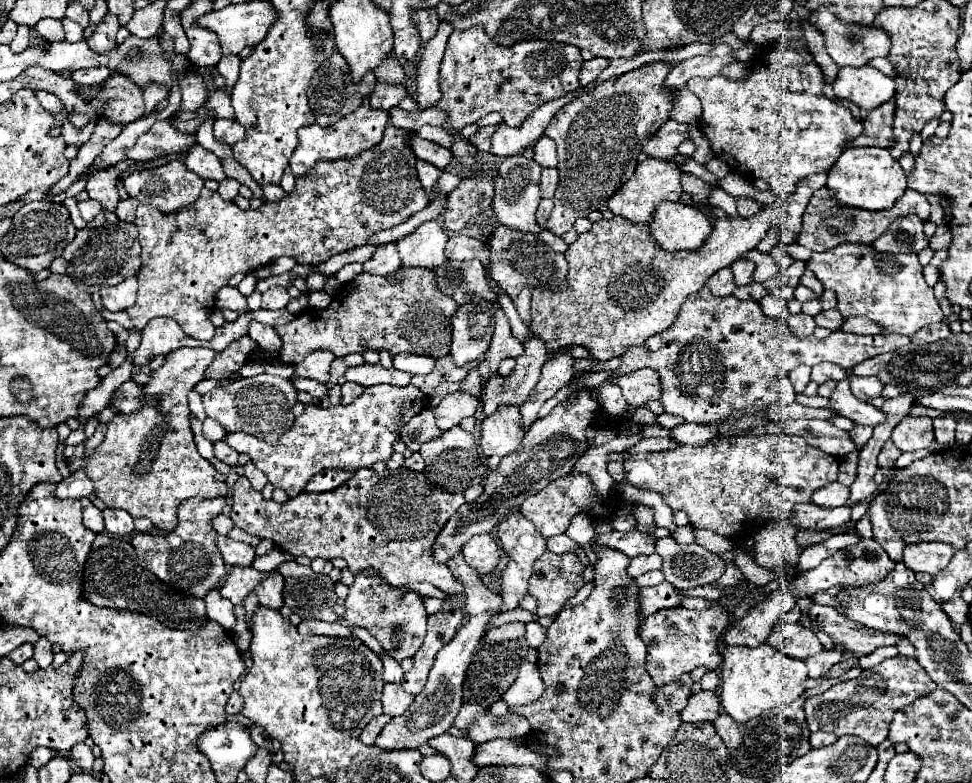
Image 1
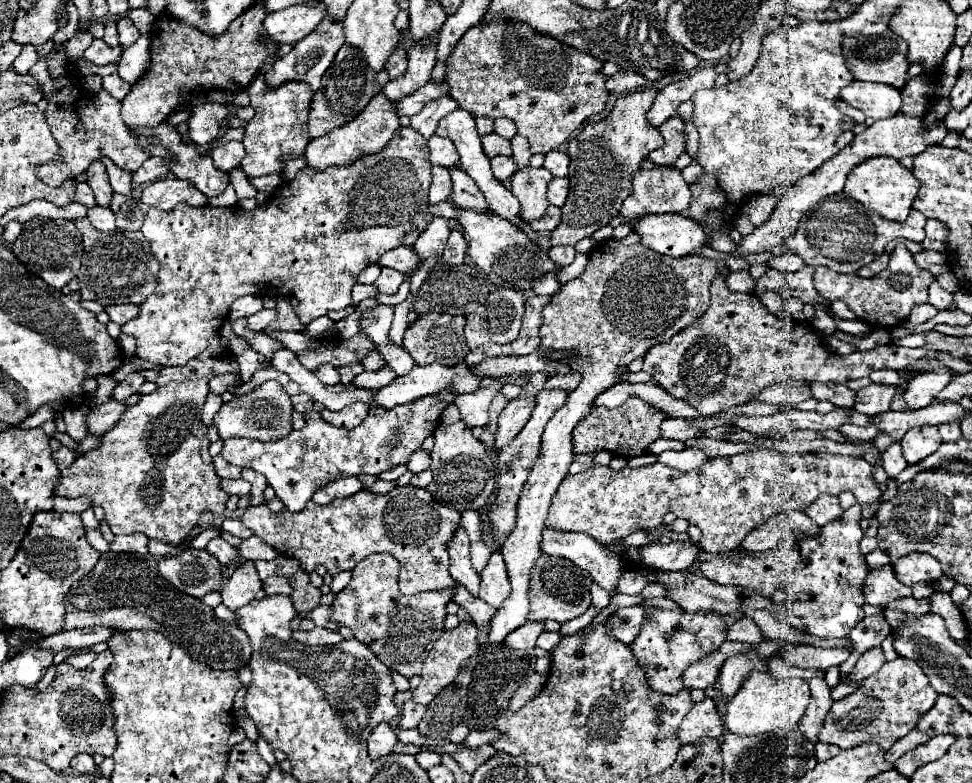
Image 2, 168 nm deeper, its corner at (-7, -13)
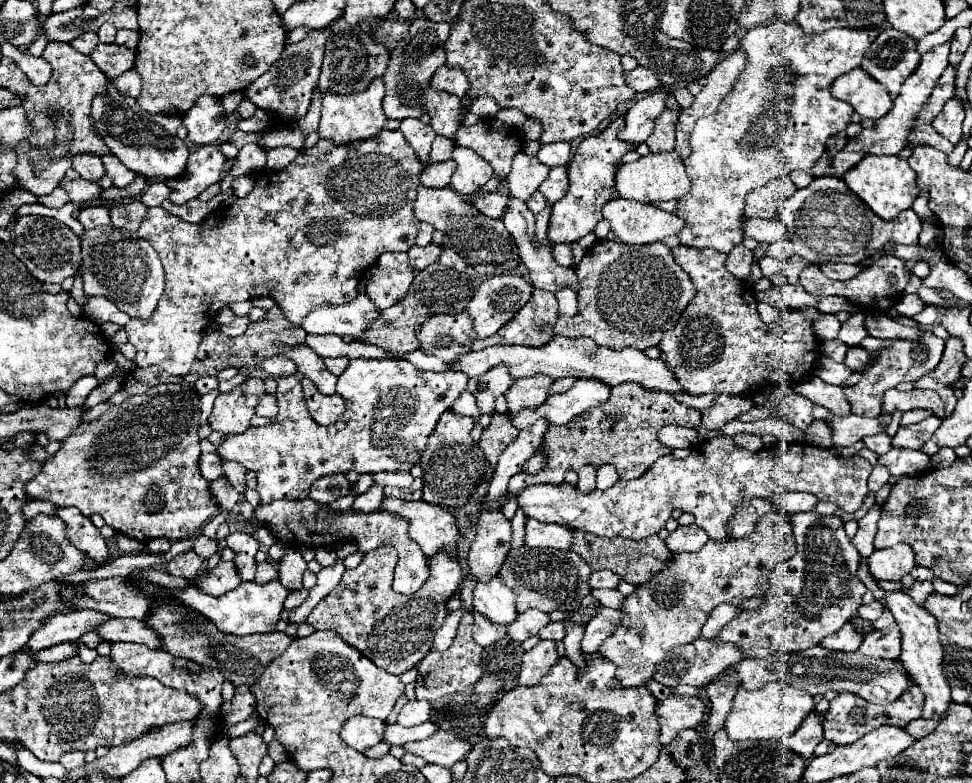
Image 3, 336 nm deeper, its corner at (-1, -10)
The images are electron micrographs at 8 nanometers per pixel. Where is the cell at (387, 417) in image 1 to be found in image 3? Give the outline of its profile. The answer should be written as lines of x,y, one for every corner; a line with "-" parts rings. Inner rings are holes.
350,359
350,365
348,365
346,371
338,377
336,384
336,393
346,399
344,419
338,421
338,423
334,423
334,425
322,427
322,425
318,425
318,423
310,417
310,413
308,413
308,409
306,409
306,401
304,401
304,395
302,395
300,381
298,381
294,375
290,375
290,377
280,377
280,379
278,379
278,391
276,391
278,409
280,409
280,411
278,411
278,415
276,415
276,423
274,423
274,425
266,425
266,427
250,427
248,431
238,433
238,435
226,435
226,439
224,439
222,445
218,447
218,455
220,455
222,459
236,461
236,463
240,463
240,465
244,465
246,469
250,469
250,471
256,473
256,477
258,477
258,489
256,489
256,491
260,493
262,503
270,503
270,501
276,501
276,499
292,499
292,501
294,501
294,499
304,499
304,497
308,497
310,485
312,485
316,479
320,479
320,477
324,477
324,475
346,473
346,471
350,471
350,469
356,471
356,473
410,471
412,465
420,461
422,451
424,451
424,447
426,447
426,443
428,443
428,435
434,431
434,425
438,423
440,415
442,415
446,409
452,407
452,403
454,403
454,401
460,397
460,393
466,389
466,383
468,383
468,379
466,379
464,373
458,373
458,371
444,371
444,373
432,373
432,371
428,371
428,373
422,373
422,371
418,371
416,367
412,367
408,361
400,361
400,359
380,359
380,361
378,361
378,359

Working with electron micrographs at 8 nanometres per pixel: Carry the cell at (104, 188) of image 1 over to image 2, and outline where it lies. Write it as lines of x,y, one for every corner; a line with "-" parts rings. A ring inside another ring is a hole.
100,160
92,162
92,164
88,166
88,170
86,170
86,176
88,176
86,182
88,182
88,186
92,188
98,206
110,206
112,188
110,188
110,182
108,182
108,174
106,174
104,162
100,162

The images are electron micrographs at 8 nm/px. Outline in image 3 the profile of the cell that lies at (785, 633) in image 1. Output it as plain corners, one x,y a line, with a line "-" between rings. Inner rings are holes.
846,623
838,633
832,633
830,637
822,639
820,647
826,649
826,651
844,651
844,653
850,653
850,651
856,651
858,645
862,643
862,635
858,635
850,623

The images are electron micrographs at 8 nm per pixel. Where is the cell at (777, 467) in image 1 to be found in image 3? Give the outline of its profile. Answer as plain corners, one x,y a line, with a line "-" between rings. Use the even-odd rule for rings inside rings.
716,437
708,441
708,449
704,449
704,455
696,449
690,451
686,459
674,459
672,455
660,457
642,477
624,481
620,479
614,483
610,489
600,491
594,489
590,493
582,493
576,485
570,483
540,483
540,485
530,485
518,495
520,507
526,509
528,517
534,517
542,523
554,523
554,525
564,525
570,529
580,529
588,531
600,537
628,537
628,539
644,539
650,535
656,535
664,523
670,519
670,513
674,509
682,509
684,513
692,513
696,517
696,525
702,527
712,541
726,541
728,535
728,523
732,515
738,511
738,505
750,499
772,499
774,495
780,493
792,493
792,491
808,491
820,497
822,501
830,499
844,509
846,513
856,513
864,501
864,497
870,493
868,491
868,477
872,473
872,465
862,459
862,457
836,457
824,449
818,449
814,445
790,445
788,451
782,449
760,449
760,451
748,451
732,443
730,437

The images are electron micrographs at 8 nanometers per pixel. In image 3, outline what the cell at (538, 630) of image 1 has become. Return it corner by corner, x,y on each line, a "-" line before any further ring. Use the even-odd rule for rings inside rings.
548,623
544,629
540,629
538,637
540,637
540,639
558,641
558,639
564,637
564,625
562,625
562,623

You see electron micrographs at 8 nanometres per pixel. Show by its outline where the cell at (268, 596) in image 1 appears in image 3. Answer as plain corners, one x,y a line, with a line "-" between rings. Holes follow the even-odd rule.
264,561
264,563
258,563
256,567
256,583
270,583
270,581
278,581
278,571
272,563

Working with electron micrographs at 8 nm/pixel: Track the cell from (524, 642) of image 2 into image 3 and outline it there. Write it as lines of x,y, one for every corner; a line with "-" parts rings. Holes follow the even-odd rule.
528,609
522,615
518,615
514,623
508,625
508,637
512,641
522,643
524,639
528,639
532,635
538,635
538,631
548,623
550,623
548,613
542,613
542,611
536,611
536,609

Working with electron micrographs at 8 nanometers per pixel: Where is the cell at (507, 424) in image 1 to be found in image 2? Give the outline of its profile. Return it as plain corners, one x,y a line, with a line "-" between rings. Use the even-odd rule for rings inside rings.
542,372
532,374
528,384
518,394
518,398
514,398
506,404
506,408
502,410
500,420
498,420
496,450
502,450
502,446
506,446
510,440
514,440
518,436
518,432
526,426
528,418
532,416
532,408
536,406
536,396
544,388
546,380
548,380
548,376
544,376

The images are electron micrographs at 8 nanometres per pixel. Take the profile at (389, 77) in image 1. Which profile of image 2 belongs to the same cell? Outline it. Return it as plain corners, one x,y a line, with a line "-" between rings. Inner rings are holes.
400,44
396,50
392,50
392,56
388,56
386,60
386,72
390,74
390,80
398,78
400,72
406,70
406,64
408,64
408,58
406,58
406,48

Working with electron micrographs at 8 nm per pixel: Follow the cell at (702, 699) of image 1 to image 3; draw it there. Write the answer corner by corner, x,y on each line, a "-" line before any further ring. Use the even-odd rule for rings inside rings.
672,695
664,699
658,707
660,715
660,741
668,745
682,729
690,727
700,727
708,713
706,705
700,697
682,697
682,695

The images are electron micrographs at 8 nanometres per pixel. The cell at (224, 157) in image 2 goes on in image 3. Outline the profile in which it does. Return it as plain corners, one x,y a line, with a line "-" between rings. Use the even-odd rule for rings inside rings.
212,143
212,145
200,145
194,153
190,153
188,177
178,181
166,181
174,189
170,201
178,205
186,203
198,197
198,193
202,193
202,189
206,189
208,185
220,181
220,173
224,171
226,163
226,157
222,155
220,149
222,149
220,143

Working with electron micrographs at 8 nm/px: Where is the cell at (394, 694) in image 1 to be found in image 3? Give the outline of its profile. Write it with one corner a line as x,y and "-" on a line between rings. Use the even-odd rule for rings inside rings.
414,699
402,707
402,711
398,715
398,723
404,727
414,727
414,725
428,721
428,717
430,717
430,703

